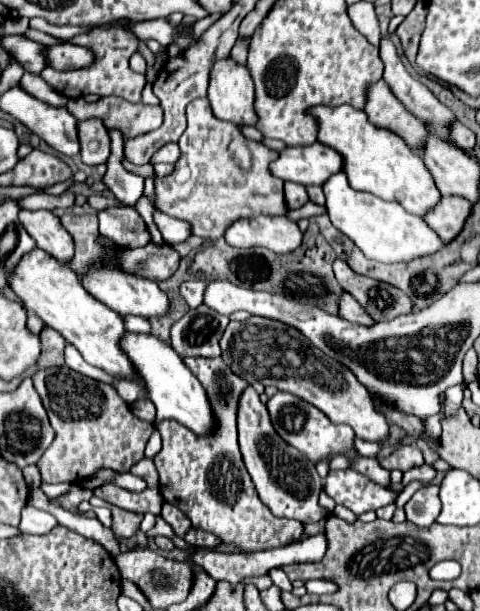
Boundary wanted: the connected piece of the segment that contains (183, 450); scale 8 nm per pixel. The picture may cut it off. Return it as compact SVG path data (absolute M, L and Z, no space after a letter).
M188 356L184 358L184 364L206 388L214 416L218 418L218 432L212 438L202 438L174 420L158 422L162 448L154 456L154 464L160 474L160 494L164 502L180 508L190 518L192 528L212 532L222 540L222 544L232 544L240 552L270 550L300 540L304 524L298 520L276 518L270 508L260 502L238 450L236 408L238 396L248 382L238 378L222 358Z

